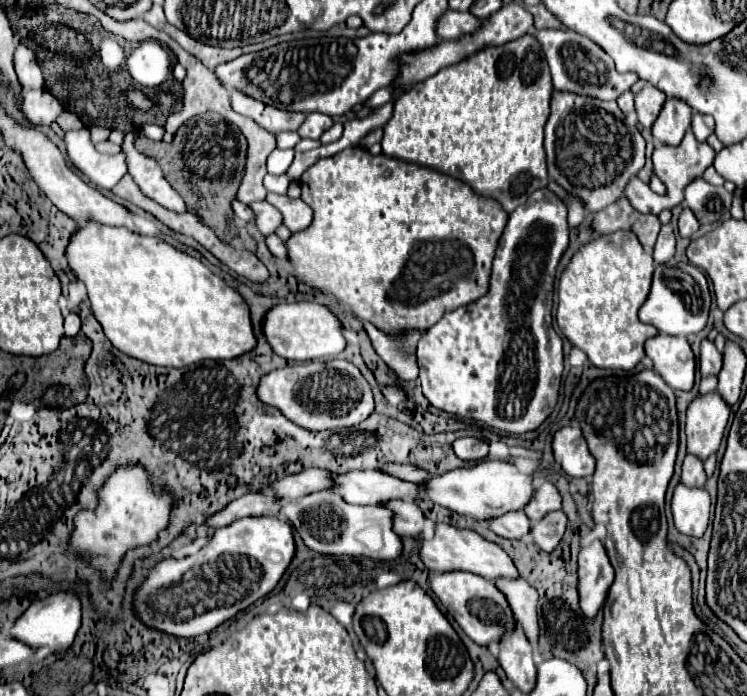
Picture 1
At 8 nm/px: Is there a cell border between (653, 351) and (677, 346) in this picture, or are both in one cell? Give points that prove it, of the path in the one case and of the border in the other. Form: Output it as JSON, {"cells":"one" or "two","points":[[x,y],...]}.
{"cells":"one","points":[[655,355],[661,358]]}

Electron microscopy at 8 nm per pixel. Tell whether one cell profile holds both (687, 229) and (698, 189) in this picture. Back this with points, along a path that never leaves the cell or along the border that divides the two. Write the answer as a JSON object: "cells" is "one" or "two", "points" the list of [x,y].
{"cells":"two","points":[[684,205],[688,206],[692,210],[692,213],[694,213],[694,215],[698,218],[699,224],[702,227]]}

